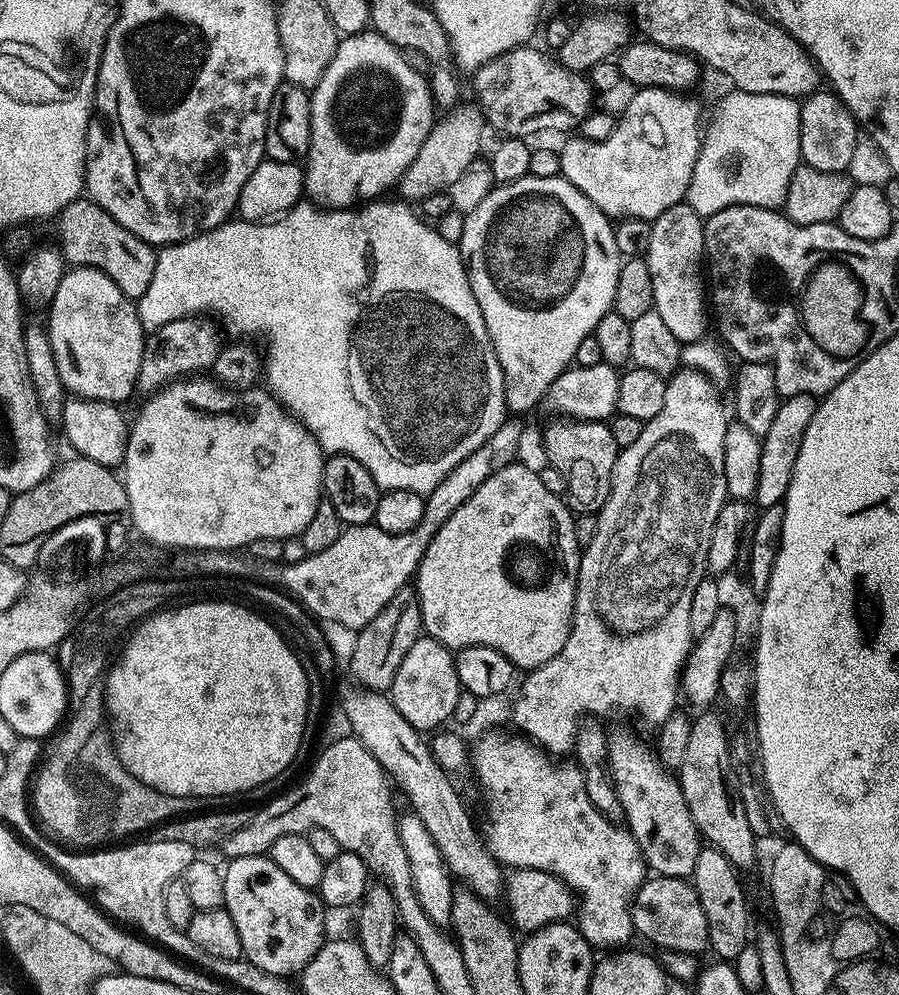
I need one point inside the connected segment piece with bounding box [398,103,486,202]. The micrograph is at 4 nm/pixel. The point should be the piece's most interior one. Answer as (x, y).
(454, 141)

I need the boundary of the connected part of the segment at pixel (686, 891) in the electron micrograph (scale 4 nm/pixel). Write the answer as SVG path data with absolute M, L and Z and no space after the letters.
M655 875L645 879L633 900L632 924L638 936L644 936L662 950L700 954L707 949L709 928L706 926L706 914L702 911L695 888L683 877Z

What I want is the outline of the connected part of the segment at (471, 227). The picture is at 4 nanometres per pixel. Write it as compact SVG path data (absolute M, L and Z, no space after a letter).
M523 176L518 178L514 182L509 184L502 184L496 187L493 187L493 192L488 192L480 201L476 204L476 209L471 213L470 211L464 217L464 229L462 230L462 238L459 242L460 257L464 260L464 269L468 271L468 281L470 282L470 290L474 290L474 298L478 298L478 306L482 310L482 318L486 322L486 330L490 334L490 342L494 346L496 351L496 361L502 366L502 374L504 375L504 402L507 408L507 411L512 414L520 414L516 412L528 412L531 408L536 408L539 404L542 404L542 401L547 397L550 386L555 382L557 378L576 359L576 351L578 346L582 342L582 338L593 335L595 333L598 322L602 322L602 318L606 313L613 311L612 303L614 302L614 290L618 286L618 274L620 273L620 265L622 263L622 257L620 251L618 250L618 242L614 242L614 234L616 233L613 221L609 217L605 216L602 210L598 210L598 206L594 206L594 202L590 202L590 198L586 198L586 194L582 194L582 190L578 190L578 186L574 186L570 181L565 180L563 176L551 176L550 178L538 178L537 176Z

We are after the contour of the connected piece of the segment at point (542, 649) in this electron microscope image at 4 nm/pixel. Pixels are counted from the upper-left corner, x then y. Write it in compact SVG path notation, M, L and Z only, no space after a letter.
M517 462L498 470L498 474L490 474L490 478L486 478L486 482L482 482L482 486L478 486L478 490L474 490L474 494L470 494L468 501L462 506L458 506L458 510L454 510L454 514L450 514L450 518L446 518L442 530L438 530L438 534L434 534L419 568L416 569L414 587L420 599L422 622L424 623L423 631L438 643L445 644L450 650L459 650L470 646L486 646L498 650L498 654L505 656L517 669L531 670L550 662L550 658L554 658L554 654L558 654L558 650L562 650L566 646L566 638L572 629L572 611L576 601L576 579L582 555L582 545L574 538L575 525L571 507L561 497L550 494L550 490L546 490L546 486L542 486L542 478L535 467L527 468L523 462Z

